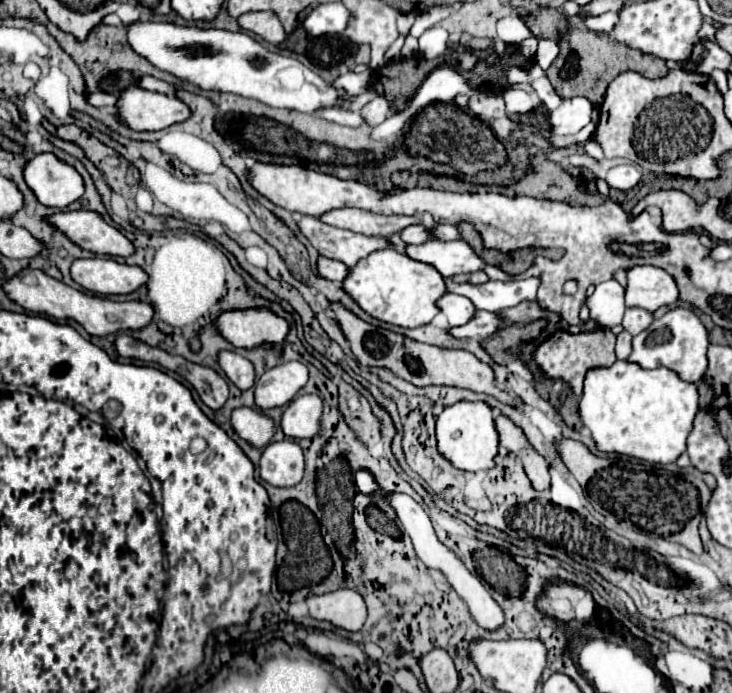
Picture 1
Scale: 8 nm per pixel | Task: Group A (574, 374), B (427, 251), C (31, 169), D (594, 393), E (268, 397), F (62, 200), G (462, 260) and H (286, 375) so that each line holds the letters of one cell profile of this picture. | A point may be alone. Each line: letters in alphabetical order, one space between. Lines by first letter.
A
B G
C F
D
E H

